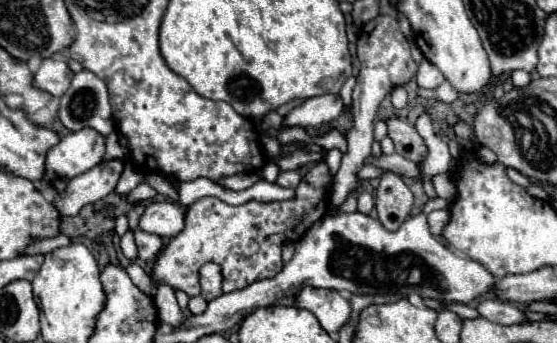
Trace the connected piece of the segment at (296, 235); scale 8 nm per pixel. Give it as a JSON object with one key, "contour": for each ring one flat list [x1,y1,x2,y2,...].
{"contour":[[317,162,303,176,295,200,269,204,247,202,241,206,225,204,219,198,201,198,193,202,185,212,185,228,159,252,151,270,151,282,155,286,167,284,173,290,185,292,189,298,199,296,199,266,205,262,221,264,225,294,241,290,257,280,273,278,283,268,283,244,303,238,303,234,327,214,327,186,329,168,325,162]]}

